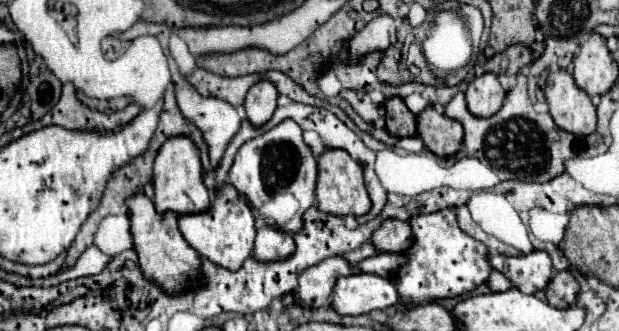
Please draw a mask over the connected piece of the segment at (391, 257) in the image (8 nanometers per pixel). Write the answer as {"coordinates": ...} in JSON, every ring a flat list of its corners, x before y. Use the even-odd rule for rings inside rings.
{"coordinates":[[377,254,373,258,365,258,357,262,355,266,363,272,371,272,377,276,389,276,395,272,395,268,399,268,399,264,403,264,401,254]]}

